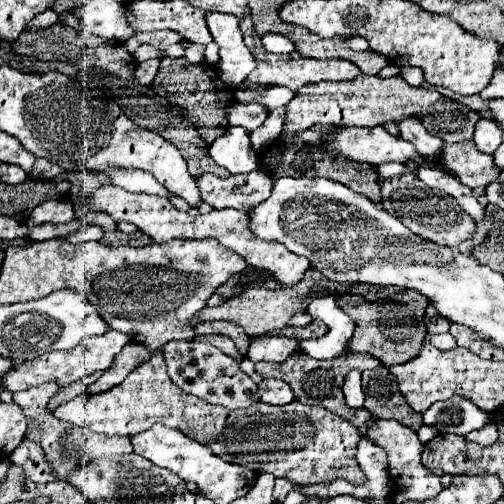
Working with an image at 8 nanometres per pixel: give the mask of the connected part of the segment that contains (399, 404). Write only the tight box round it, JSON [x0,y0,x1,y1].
[363,364,423,432]

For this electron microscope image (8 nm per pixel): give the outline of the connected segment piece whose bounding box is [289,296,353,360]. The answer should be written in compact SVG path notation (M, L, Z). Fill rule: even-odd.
M321 296L313 300L307 308L307 313L296 314L289 322L289 326L293 328L306 326L313 321L311 316L323 320L329 326L329 332L321 338L303 340L301 352L317 360L329 360L345 354L345 348L349 342L349 324L353 324L353 320L337 306L335 298Z

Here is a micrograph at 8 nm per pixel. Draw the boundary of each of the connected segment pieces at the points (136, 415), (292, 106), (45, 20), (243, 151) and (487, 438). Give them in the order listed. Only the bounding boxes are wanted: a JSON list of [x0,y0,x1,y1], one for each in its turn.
[[53,354,365,486],[283,74,481,144],[25,10,59,32],[209,128,259,175],[467,422,497,446]]

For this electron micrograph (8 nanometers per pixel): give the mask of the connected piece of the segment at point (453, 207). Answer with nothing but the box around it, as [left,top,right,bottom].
[381,172,477,246]

